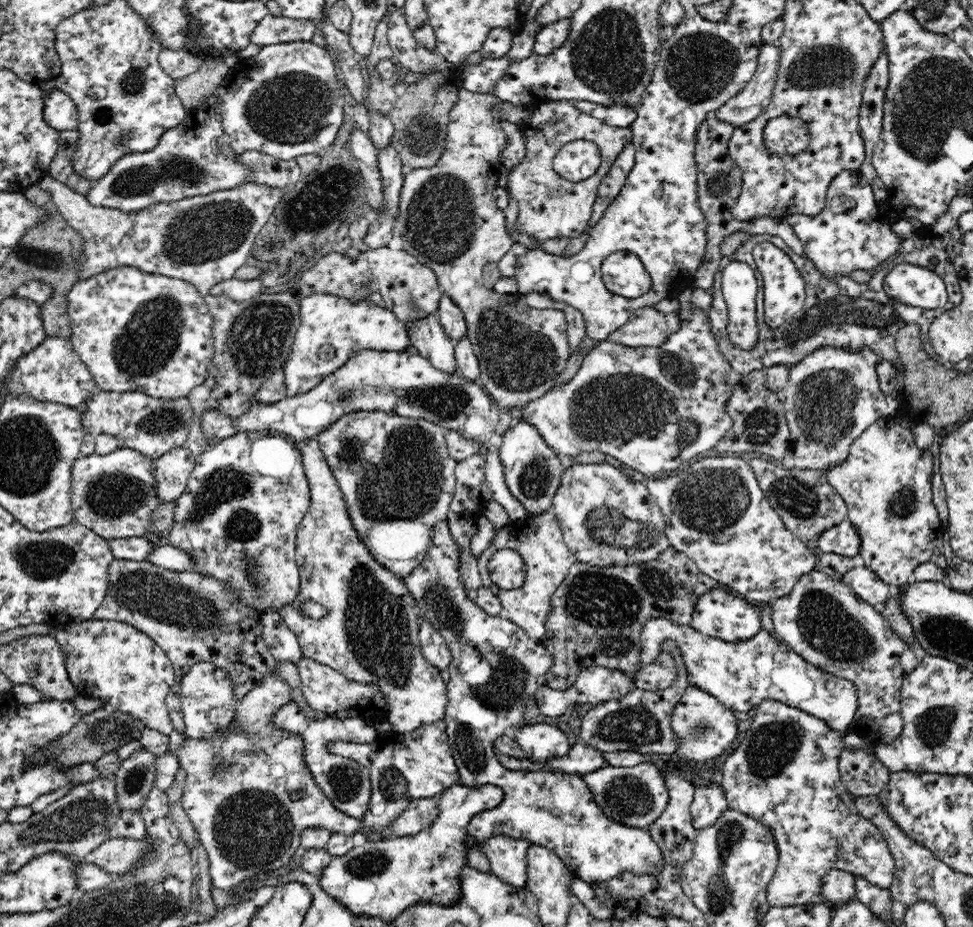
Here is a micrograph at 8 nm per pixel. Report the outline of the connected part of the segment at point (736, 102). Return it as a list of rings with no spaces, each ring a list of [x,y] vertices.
[[[763,44],[758,54],[758,66],[752,80],[731,100],[714,111],[716,119],[741,127],[754,120],[763,108],[770,105],[778,66],[780,66],[780,47]]]

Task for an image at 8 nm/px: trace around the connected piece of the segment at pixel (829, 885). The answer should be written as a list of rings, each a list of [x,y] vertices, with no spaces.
[[[828,870],[822,876],[820,893],[832,904],[846,904],[856,899],[854,875],[845,870]]]

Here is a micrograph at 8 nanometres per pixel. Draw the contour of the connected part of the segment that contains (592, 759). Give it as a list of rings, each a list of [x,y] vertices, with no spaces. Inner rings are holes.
[[[580,742],[570,747],[566,756],[551,758],[544,763],[548,770],[563,770],[581,775],[607,766],[602,752],[590,746],[582,745]]]

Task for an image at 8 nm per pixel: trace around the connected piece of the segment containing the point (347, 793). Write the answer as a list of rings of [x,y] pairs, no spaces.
[[[294,701],[284,704],[272,714],[274,727],[296,733],[304,741],[304,763],[308,765],[316,785],[322,793],[332,802],[332,805],[343,814],[354,819],[360,819],[368,812],[370,798],[372,796],[371,775],[369,770],[355,760],[334,755],[326,749],[328,742],[354,742],[370,743],[378,734],[376,728],[358,718],[337,719],[328,715],[323,720],[310,719],[303,709],[300,709]]]

